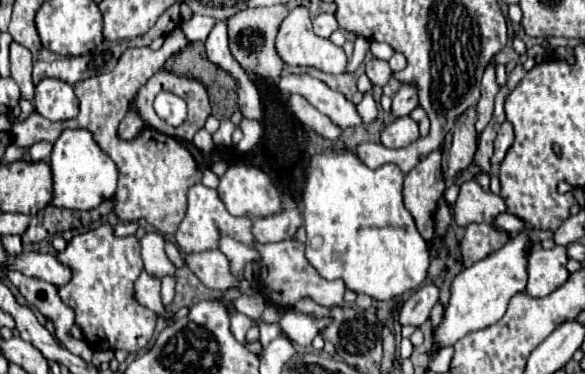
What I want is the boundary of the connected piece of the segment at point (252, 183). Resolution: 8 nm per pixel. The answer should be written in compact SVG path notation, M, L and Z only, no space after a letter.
M233 164L221 176L219 198L233 216L271 216L279 212L281 198L271 176L255 166Z

